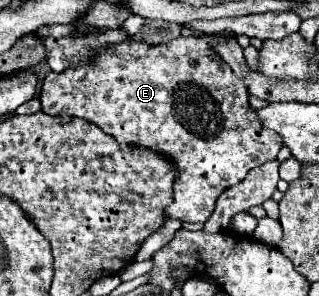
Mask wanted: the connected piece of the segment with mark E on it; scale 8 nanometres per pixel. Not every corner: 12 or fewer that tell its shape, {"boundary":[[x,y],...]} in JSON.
{"boundary":[[190,37],[48,73],[44,113],[178,167],[166,215],[282,147],[244,81]]}

